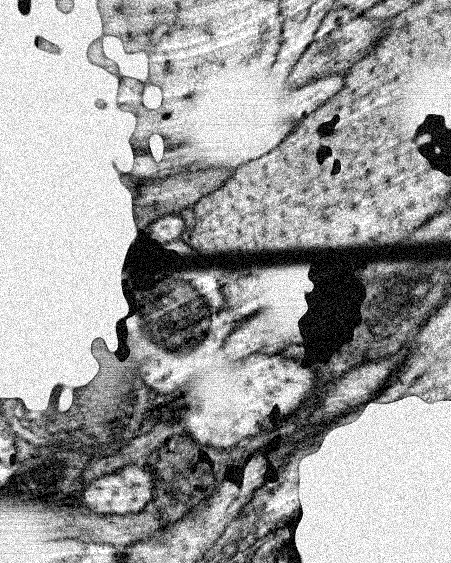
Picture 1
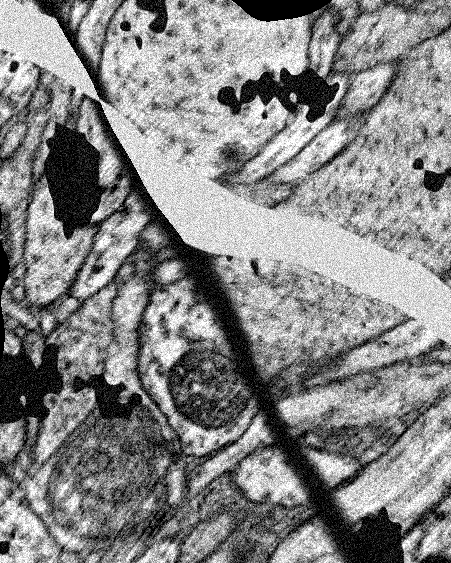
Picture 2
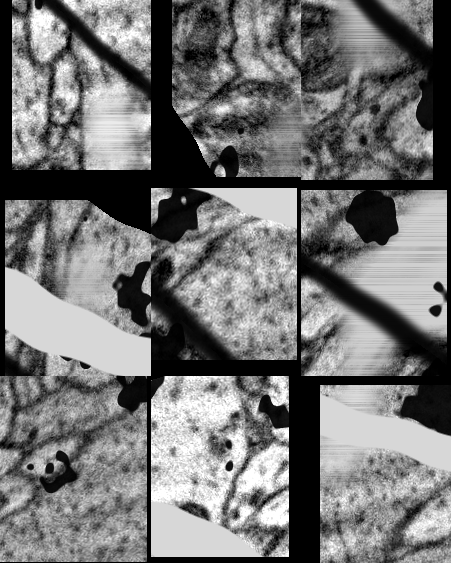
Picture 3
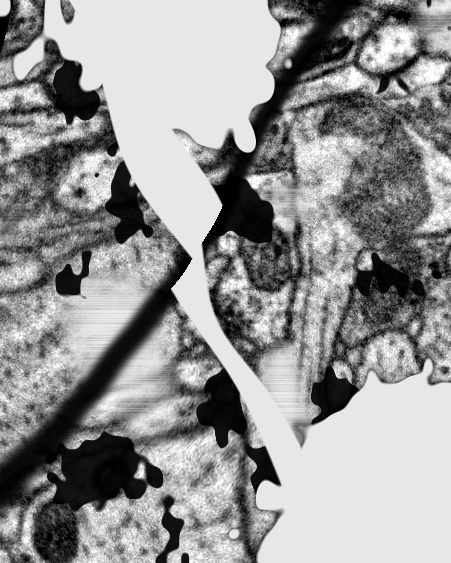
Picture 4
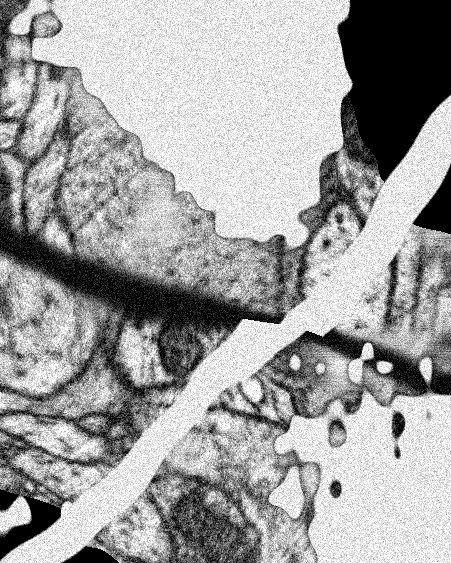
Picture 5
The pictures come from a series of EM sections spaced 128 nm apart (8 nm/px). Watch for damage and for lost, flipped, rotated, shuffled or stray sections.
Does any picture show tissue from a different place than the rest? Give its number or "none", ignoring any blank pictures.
none

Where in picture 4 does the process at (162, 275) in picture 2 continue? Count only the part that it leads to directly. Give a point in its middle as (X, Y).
(207, 370)

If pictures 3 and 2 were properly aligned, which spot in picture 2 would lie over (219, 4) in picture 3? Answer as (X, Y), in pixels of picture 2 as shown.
(96, 330)

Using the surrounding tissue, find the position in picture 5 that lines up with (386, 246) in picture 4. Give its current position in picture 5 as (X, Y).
(237, 528)

